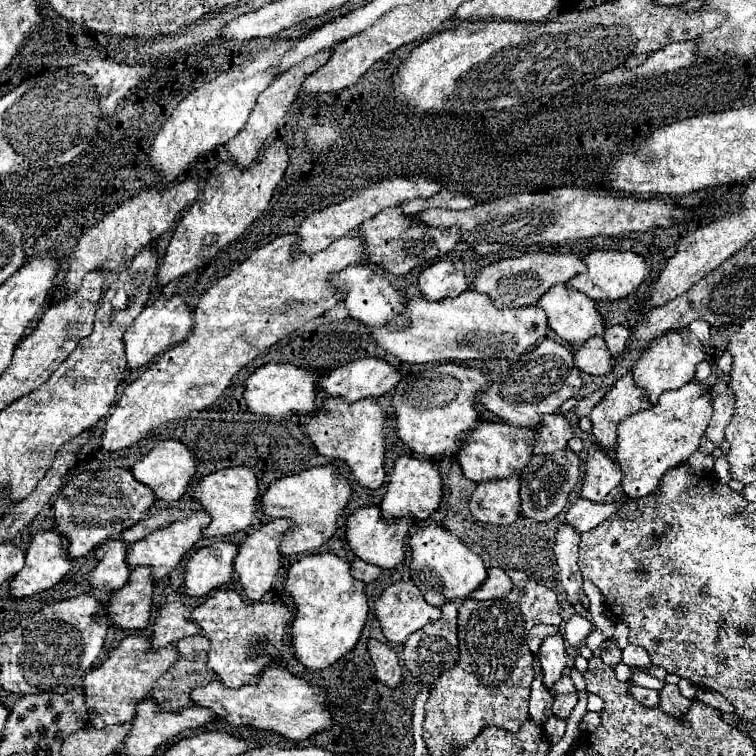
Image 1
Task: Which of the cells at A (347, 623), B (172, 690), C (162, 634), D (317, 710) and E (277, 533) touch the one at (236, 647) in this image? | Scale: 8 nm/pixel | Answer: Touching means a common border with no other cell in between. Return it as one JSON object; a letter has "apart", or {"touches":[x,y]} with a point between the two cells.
{"A":{"touches":[292,615]},"B":{"touches":[207,657]},"C":{"touches":[195,622]},"D":{"touches":[250,681]},"E":{"touches":[251,599]}}

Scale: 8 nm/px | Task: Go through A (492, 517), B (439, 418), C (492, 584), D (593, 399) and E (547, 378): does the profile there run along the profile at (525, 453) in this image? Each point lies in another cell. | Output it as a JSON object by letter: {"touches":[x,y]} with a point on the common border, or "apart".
{"A":{"touches":[499,479]},"B":{"touches":[465,437]},"C":"apart","D":"apart","E":{"touches":[520,425]}}

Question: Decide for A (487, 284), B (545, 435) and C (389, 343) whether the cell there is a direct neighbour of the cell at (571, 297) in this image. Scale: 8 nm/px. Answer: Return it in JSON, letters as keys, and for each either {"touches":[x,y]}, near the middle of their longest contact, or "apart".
{"A":{"touches":[548,290]},"B":"apart","C":{"touches":[545,314]}}

